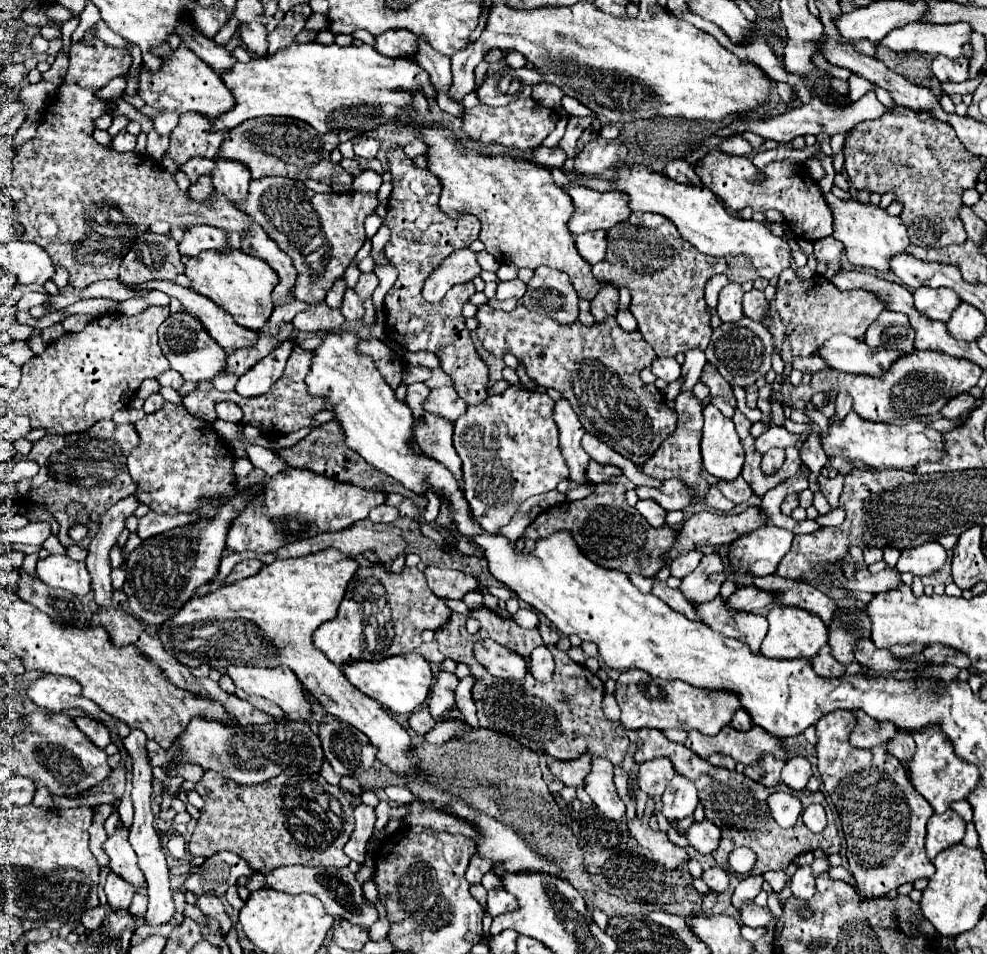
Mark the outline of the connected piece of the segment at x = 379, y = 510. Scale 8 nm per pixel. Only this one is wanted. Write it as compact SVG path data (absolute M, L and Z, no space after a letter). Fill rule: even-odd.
M378 505L370 511L370 521L376 521L376 523L390 523L390 521L396 521L398 519L398 509L392 507L392 505Z

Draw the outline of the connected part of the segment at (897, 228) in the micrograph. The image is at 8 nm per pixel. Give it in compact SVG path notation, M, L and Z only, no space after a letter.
M826 193L824 197L834 215L834 237L844 243L848 261L856 267L870 267L878 273L890 273L892 257L906 253L906 247L910 245L904 223L870 203L862 205L858 201L842 201L832 193Z

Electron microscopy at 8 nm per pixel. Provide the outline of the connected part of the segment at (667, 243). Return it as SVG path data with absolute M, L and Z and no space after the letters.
M632 213L628 221L608 231L606 259L596 263L592 273L602 283L630 291L630 313L638 319L638 331L654 347L658 357L674 357L680 351L708 347L712 315L704 299L704 287L712 275L724 273L726 269L724 259L708 259L696 253L696 247L680 239L676 225L662 215Z

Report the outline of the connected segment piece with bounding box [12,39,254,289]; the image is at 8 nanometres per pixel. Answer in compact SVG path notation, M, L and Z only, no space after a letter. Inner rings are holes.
M94 39L90 45L86 43L72 43L70 47L70 69L62 81L62 85L56 91L56 101L50 103L50 107L44 111L44 121L38 125L38 131L34 139L24 143L14 161L12 161L12 185L20 185L26 193L22 201L16 203L14 213L16 221L20 221L26 231L22 235L22 241L36 243L44 247L52 255L52 261L56 267L64 267L70 273L70 285L84 289L90 283L102 281L102 279L118 279L118 267L122 257L128 253L128 247L146 231L146 227L156 221L164 219L170 225L214 225L222 227L226 231L243 236L249 225L252 225L252 217L244 215L238 207L232 207L228 199L220 199L220 195L214 193L212 205L196 203L188 199L184 191L178 189L174 177L160 169L160 165L154 163L150 157L140 157L138 153L118 153L110 147L102 147L94 141L92 133L96 129L94 119L108 113L108 101L98 97L98 91L118 75L126 75L130 69L132 55L126 49L114 49L100 39Z

